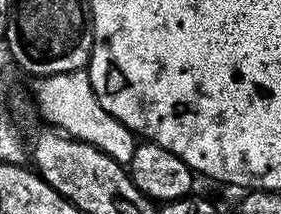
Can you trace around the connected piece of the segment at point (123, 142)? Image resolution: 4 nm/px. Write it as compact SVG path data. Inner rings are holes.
M85 69L63 74L47 74L35 82L38 83L34 86L34 94L32 93L33 105L50 121L47 123L51 127L61 128L69 137L79 138L81 142L100 148L117 162L130 163L136 145L135 135L99 104L92 88L92 80Z

